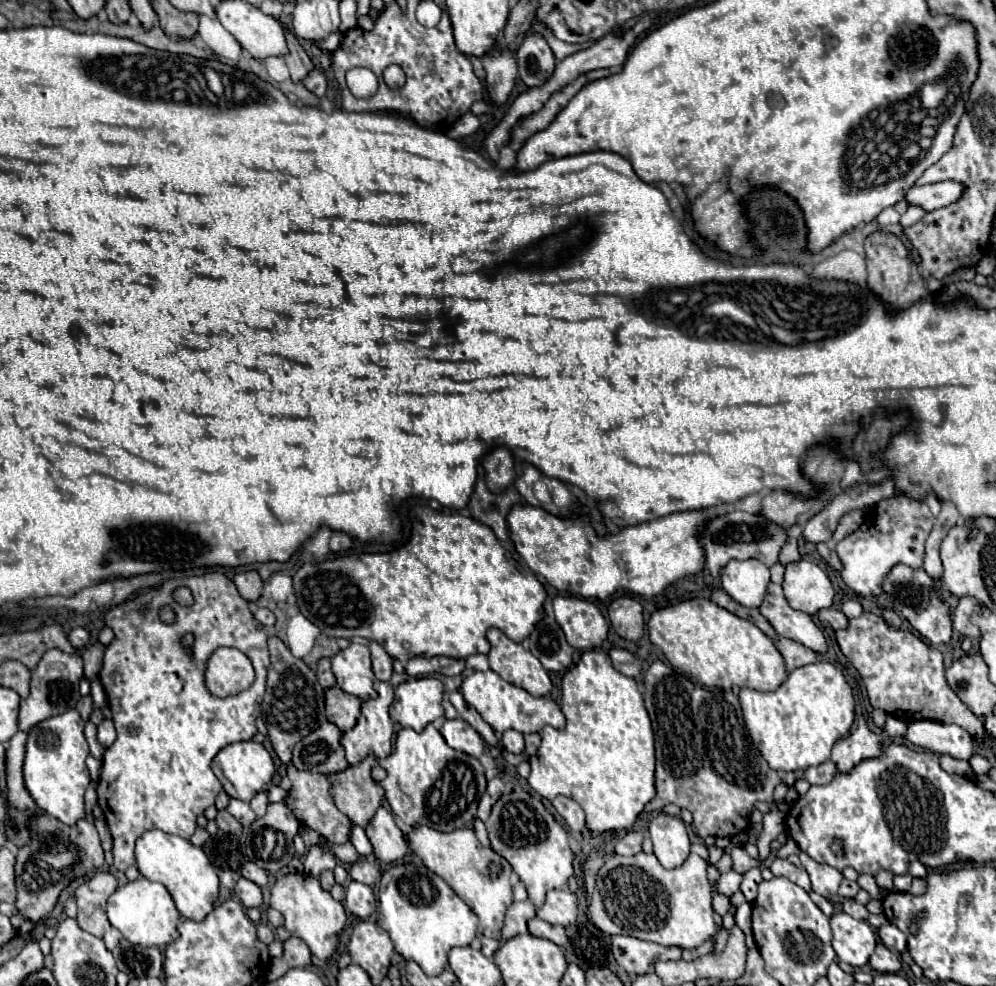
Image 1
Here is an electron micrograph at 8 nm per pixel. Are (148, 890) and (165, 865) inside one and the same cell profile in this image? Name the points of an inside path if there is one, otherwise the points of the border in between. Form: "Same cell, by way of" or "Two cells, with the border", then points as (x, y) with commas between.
Two cells, with the border (138, 876), (162, 883), (172, 896), (176, 909), (180, 912), (182, 919)

